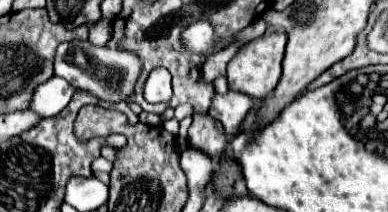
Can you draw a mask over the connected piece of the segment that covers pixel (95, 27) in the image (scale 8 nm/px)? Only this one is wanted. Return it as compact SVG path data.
M102 17L90 27L88 40L95 46L105 46L112 34L112 20Z

